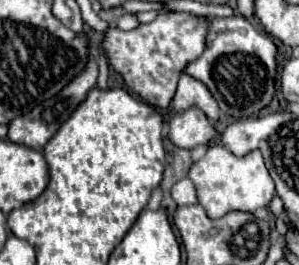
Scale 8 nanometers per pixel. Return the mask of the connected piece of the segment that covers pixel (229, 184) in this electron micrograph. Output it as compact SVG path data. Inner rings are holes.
M210 145L206 155L192 163L188 179L192 179L198 193L198 203L204 207L210 219L218 219L228 211L254 213L256 209L266 207L274 197L274 181L264 165L260 151L252 151L246 157L236 157L224 145Z

